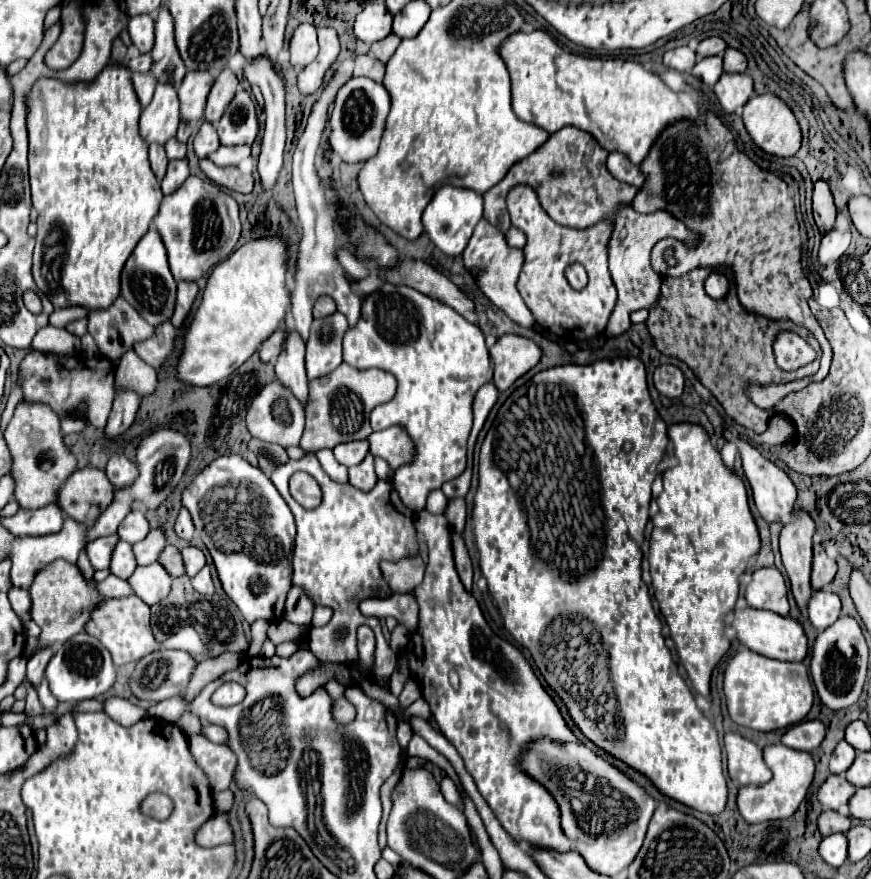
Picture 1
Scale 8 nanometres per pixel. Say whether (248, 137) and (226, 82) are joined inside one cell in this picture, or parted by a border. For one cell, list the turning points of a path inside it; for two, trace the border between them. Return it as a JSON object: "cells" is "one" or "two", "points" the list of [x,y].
{"cells":"two","points":[[216,126],[224,115],[228,104],[236,95],[238,88]]}

